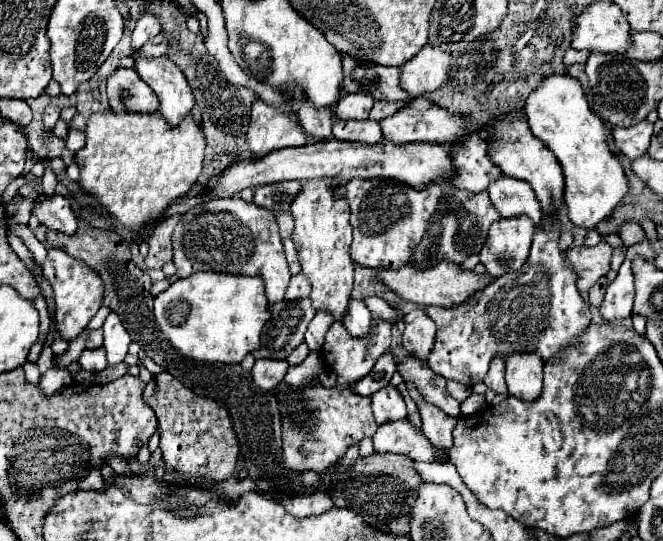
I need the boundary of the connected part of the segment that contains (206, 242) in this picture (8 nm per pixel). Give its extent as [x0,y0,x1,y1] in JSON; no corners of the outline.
[172,198,292,304]

